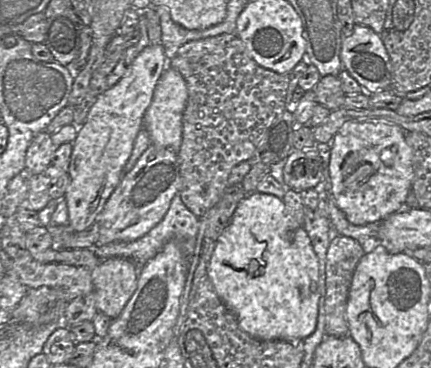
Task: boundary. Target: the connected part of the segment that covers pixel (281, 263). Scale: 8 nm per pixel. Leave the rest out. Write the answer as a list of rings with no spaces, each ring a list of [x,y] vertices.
[[[248,193],[237,205],[229,225],[216,241],[207,277],[216,294],[235,315],[242,331],[253,338],[272,341],[305,339],[317,325],[319,260],[303,227],[293,228],[284,202],[277,196]]]

